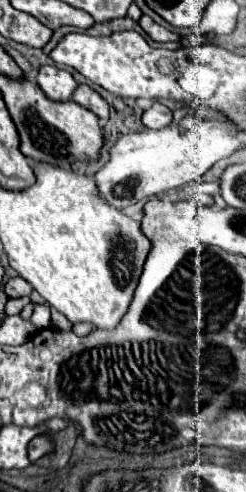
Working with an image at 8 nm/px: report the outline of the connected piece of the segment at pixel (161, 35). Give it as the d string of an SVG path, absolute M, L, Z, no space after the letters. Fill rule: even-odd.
M142 16L138 24L142 26L142 30L144 30L154 42L178 42L178 40L180 40L178 34L174 34L174 32L166 30L164 26L156 24L150 16Z

